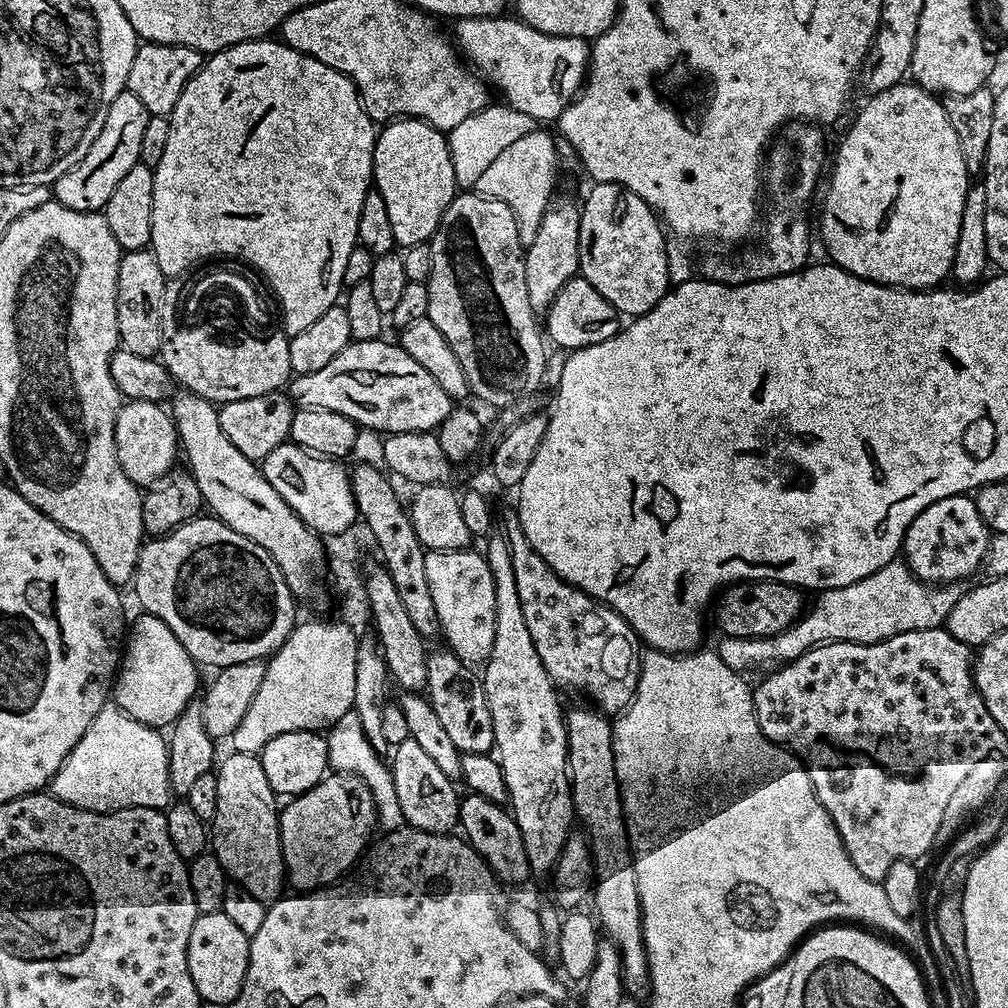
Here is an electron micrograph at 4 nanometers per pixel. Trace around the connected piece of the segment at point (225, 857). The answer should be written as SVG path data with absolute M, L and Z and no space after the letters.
M235 750L229 753L215 769L218 804L210 821L210 848L235 883L254 894L254 898L271 902L286 888L284 855L280 849L278 797L270 782L266 782L259 755Z

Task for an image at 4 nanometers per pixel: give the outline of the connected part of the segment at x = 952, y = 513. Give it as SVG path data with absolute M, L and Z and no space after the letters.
M961 494L942 498L918 513L904 531L902 556L908 569L925 584L955 584L967 581L967 576L982 568L988 555L989 539L990 529L978 514L975 499Z

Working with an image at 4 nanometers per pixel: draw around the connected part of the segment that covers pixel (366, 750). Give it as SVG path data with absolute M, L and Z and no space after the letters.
M356 711L338 718L338 722L331 725L326 736L328 742L328 763L337 773L357 776L372 792L372 801L376 807L376 819L379 827L384 830L399 828L404 824L402 806L398 806L398 794L394 794L394 778L391 767L375 752L374 744L368 740L363 732L362 723Z

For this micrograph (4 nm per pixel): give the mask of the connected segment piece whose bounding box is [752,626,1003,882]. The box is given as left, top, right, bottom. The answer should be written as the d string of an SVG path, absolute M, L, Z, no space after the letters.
M947 627L930 630L914 630L891 636L889 640L879 640L876 644L851 644L845 640L837 640L827 644L818 644L809 648L796 660L789 660L777 672L772 672L760 685L755 685L752 693L752 705L756 711L756 721L766 734L768 740L787 748L804 764L812 783L818 802L830 814L834 826L838 830L840 840L844 843L850 862L868 880L883 881L886 870L898 859L918 859L927 857L932 851L932 843L936 835L941 835L940 812L944 812L944 800L948 800L948 792L960 784L960 776L964 776L964 768L968 768L968 760L972 760L972 752L980 748L980 744L992 744L992 740L1000 740L1003 731L994 722L990 710L986 710L986 702L974 683L974 672L970 667L969 645L958 642L948 633Z

